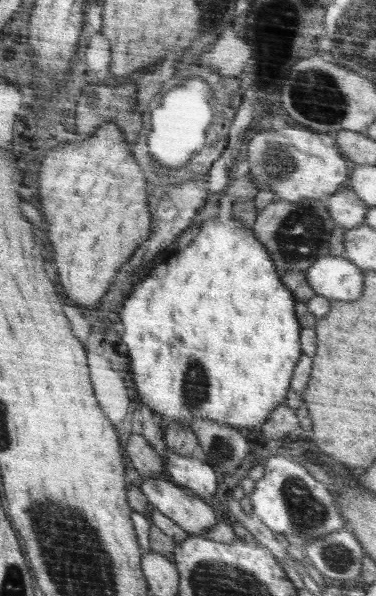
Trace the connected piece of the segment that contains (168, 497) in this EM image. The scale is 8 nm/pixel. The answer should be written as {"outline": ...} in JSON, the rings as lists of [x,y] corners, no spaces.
{"outline":[[[165,475],[145,479],[140,490],[152,507],[169,516],[191,536],[201,536],[217,523],[215,511],[207,502],[185,487],[175,485]]]}

